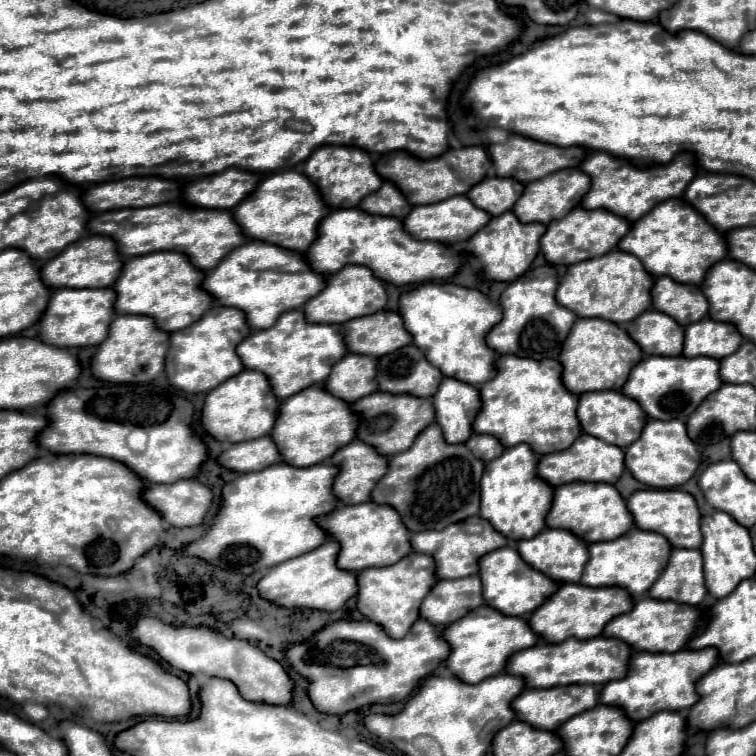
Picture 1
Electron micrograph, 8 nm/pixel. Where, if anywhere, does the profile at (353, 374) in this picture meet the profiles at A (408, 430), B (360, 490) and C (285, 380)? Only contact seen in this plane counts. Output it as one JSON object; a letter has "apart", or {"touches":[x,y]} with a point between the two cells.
{"A":{"touches":[365,395]},"B":"apart","C":{"touches":[333,366]}}

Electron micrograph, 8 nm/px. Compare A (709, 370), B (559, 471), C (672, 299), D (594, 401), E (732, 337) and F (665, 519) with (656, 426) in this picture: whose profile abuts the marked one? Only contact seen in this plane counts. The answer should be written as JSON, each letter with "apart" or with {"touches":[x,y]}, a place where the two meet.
{"A":{"touches":[667,419]},"B":{"touches":[623,460]},"C":"apart","D":{"touches":[638,435]},"E":"apart","F":{"touches":[664,488]}}

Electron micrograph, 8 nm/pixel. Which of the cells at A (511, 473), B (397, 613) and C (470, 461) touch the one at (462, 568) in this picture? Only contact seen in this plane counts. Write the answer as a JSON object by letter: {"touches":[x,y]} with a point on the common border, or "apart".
{"A":{"touches":[494,527]},"B":{"touches":[430,558]},"C":{"touches":[445,527]}}

